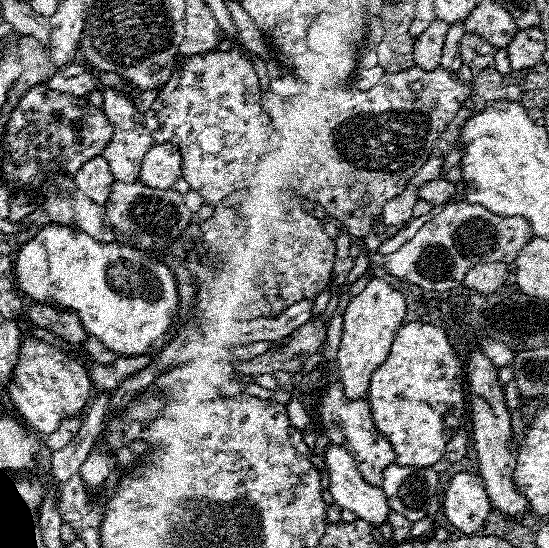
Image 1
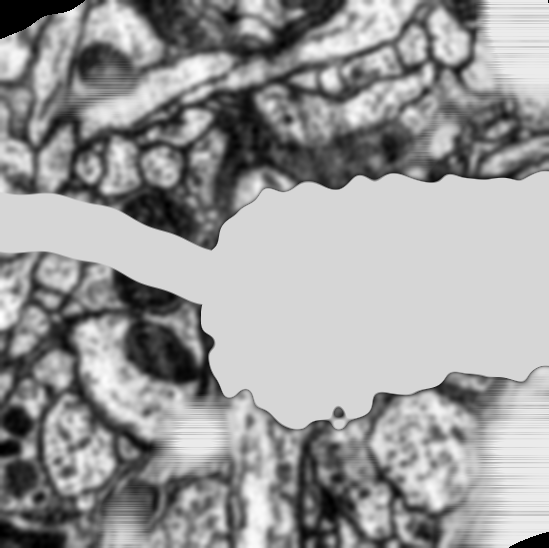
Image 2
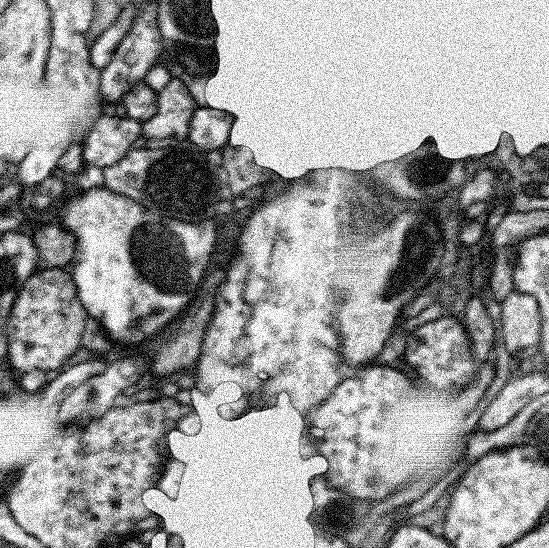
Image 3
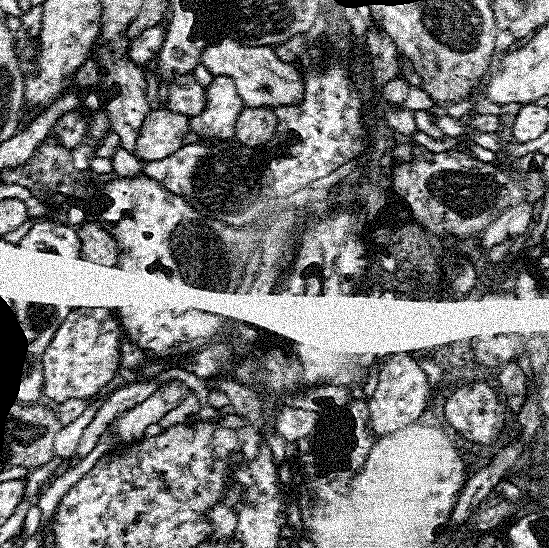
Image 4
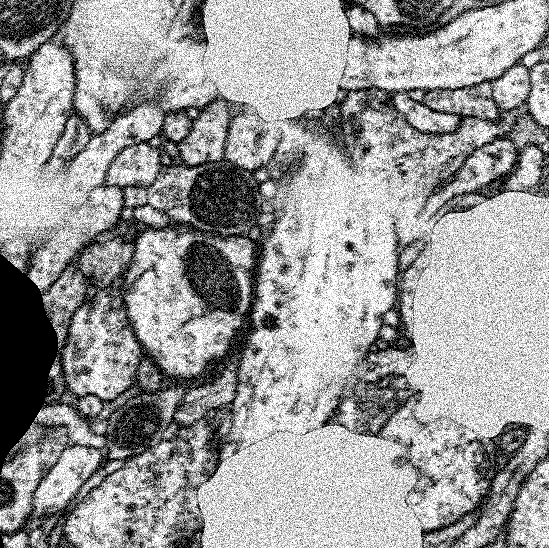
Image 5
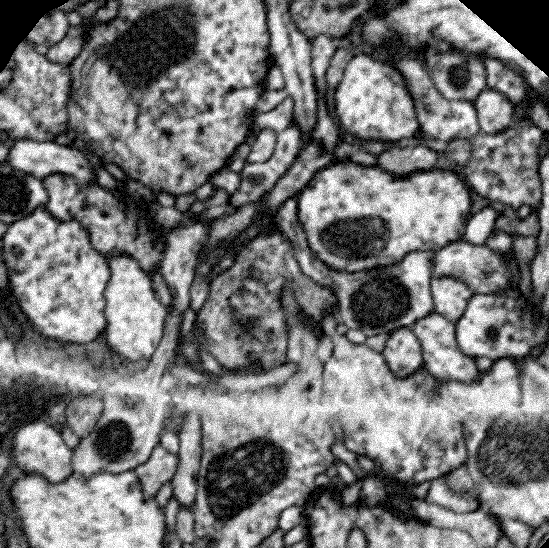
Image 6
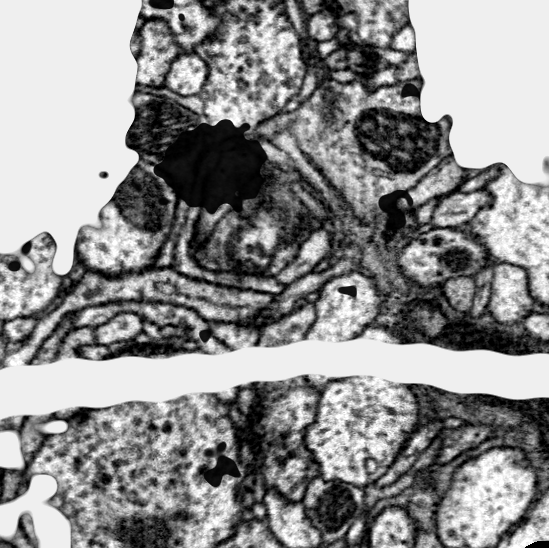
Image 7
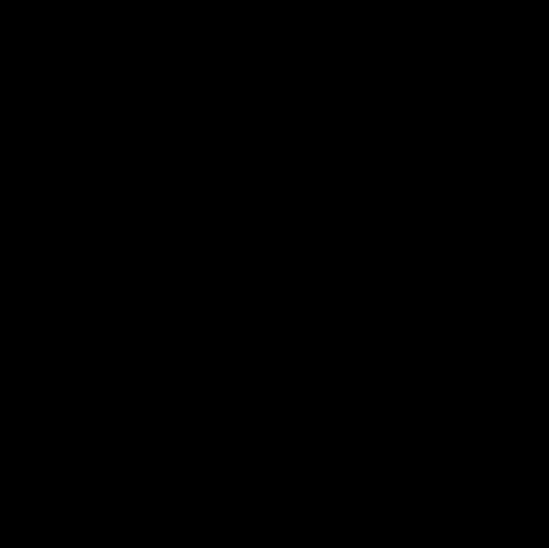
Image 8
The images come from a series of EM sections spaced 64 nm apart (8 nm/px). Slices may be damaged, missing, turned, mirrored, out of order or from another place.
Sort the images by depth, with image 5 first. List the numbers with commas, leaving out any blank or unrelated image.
5, 2, 3, 4, 7, 6, 1

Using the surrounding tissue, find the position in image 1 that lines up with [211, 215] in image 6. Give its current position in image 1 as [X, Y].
[255, 365]

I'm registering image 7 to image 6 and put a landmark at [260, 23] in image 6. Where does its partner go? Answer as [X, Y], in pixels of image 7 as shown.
[39, 460]

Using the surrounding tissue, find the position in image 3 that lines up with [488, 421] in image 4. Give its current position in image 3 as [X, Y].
[451, 364]

